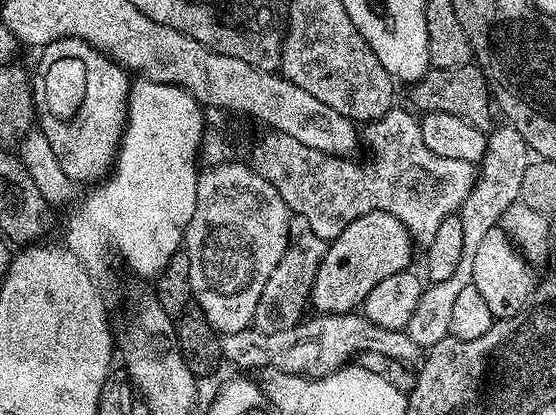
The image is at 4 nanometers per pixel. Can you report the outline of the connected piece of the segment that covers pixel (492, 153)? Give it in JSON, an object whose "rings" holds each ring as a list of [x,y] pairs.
{"rings":[[[503,123],[500,129],[490,130],[487,150],[483,160],[477,165],[479,177],[477,173],[469,195],[457,210],[457,215],[461,219],[461,231],[465,235],[465,251],[461,251],[461,263],[457,263],[457,271],[454,275],[448,281],[442,282],[443,297],[425,295],[420,299],[417,303],[417,311],[413,311],[413,319],[409,319],[405,330],[420,350],[426,351],[433,343],[441,343],[441,339],[449,336],[449,319],[455,304],[455,293],[472,284],[473,259],[477,256],[477,247],[481,239],[485,239],[485,235],[489,235],[489,231],[500,224],[503,212],[519,201],[521,179],[525,176],[528,164],[529,150],[525,139],[511,124]]]}

